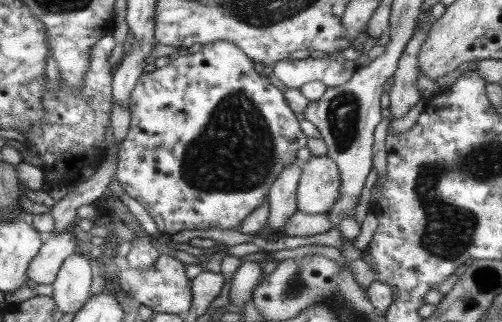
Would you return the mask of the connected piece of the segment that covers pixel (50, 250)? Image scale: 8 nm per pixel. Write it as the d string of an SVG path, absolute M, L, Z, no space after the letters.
M70 228L58 231L55 235L45 236L37 255L30 261L26 270L29 275L27 279L37 285L54 284L62 261L79 249L80 242Z

